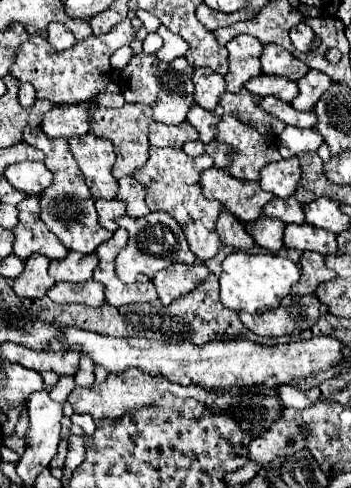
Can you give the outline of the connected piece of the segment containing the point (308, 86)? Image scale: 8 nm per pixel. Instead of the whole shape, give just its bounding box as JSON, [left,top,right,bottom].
[292,69,332,111]

